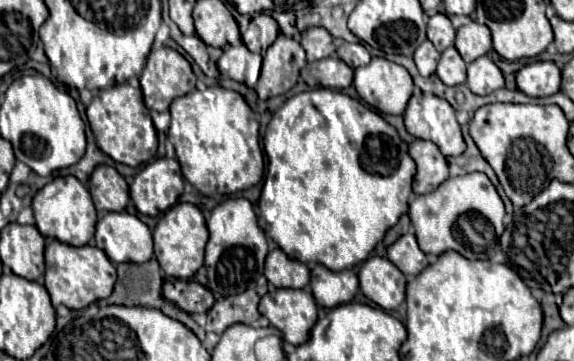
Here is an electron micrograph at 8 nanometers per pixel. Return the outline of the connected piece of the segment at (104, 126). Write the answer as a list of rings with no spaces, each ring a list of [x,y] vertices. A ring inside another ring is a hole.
[[[115,85],[111,89],[99,91],[87,107],[87,121],[95,135],[97,147],[105,151],[113,161],[125,163],[129,167],[139,167],[141,163],[147,163],[156,156],[157,130],[139,89],[131,85]]]

